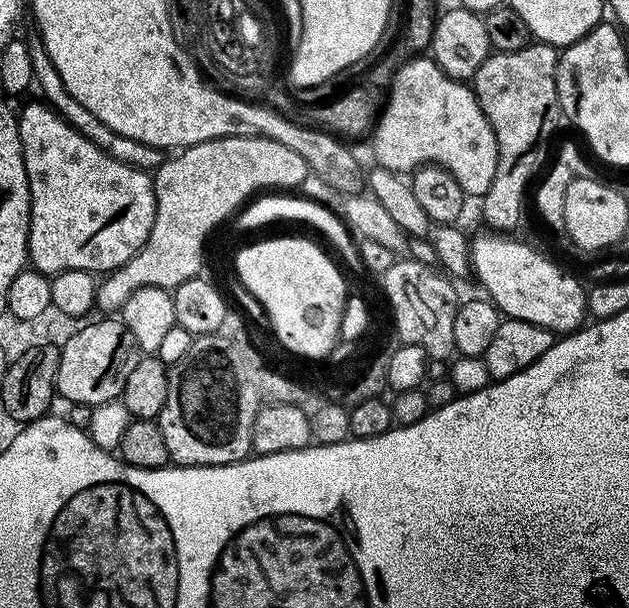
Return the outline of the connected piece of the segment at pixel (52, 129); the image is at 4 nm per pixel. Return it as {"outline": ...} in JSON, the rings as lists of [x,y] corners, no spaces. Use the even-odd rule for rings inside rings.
{"outline":[[[47,103],[28,105],[19,110],[18,120],[32,204],[32,222],[28,224],[31,264],[45,275],[67,269],[87,269],[100,275],[123,267],[147,243],[154,227],[156,191],[153,178],[145,170],[111,157]]]}

